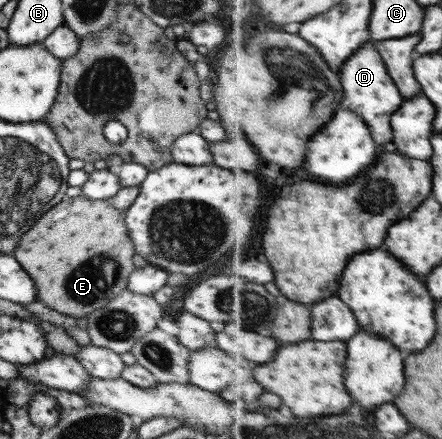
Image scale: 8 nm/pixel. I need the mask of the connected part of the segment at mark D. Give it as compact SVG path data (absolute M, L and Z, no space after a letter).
M370 41L368 45L360 47L359 51L348 59L339 76L344 88L344 98L339 108L352 111L363 119L376 143L386 145L393 142L391 118L396 111L400 110L405 99L400 94L399 86L388 73L387 65L380 51L376 49L375 42Z

